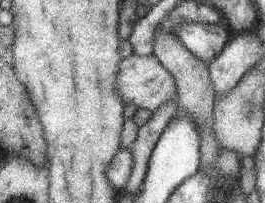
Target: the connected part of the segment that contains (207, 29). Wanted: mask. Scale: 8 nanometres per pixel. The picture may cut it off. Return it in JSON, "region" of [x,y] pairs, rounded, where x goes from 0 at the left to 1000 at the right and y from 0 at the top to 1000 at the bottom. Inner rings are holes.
{"region":[[[679,103],[653,143],[672,202],[740,286],[777,315],[838,256],[868,197],[860,138],[830,118],[709,113]]]}

